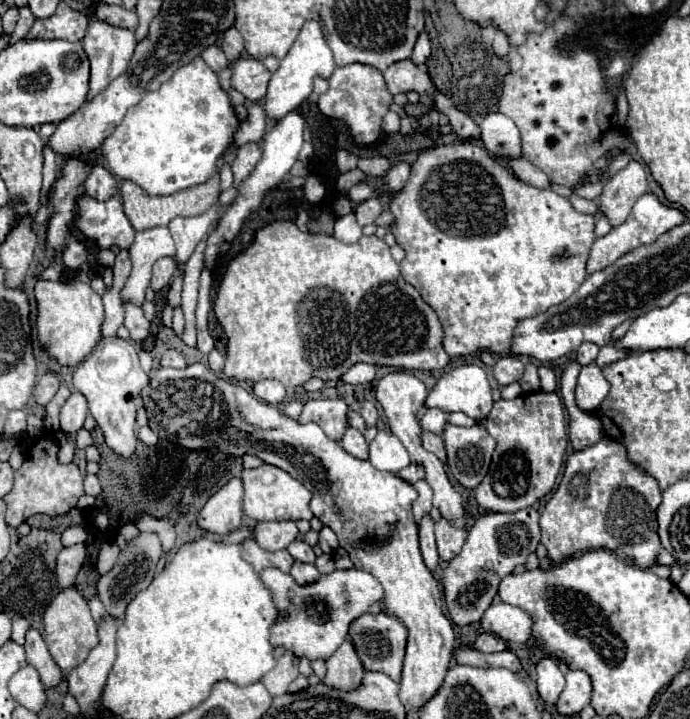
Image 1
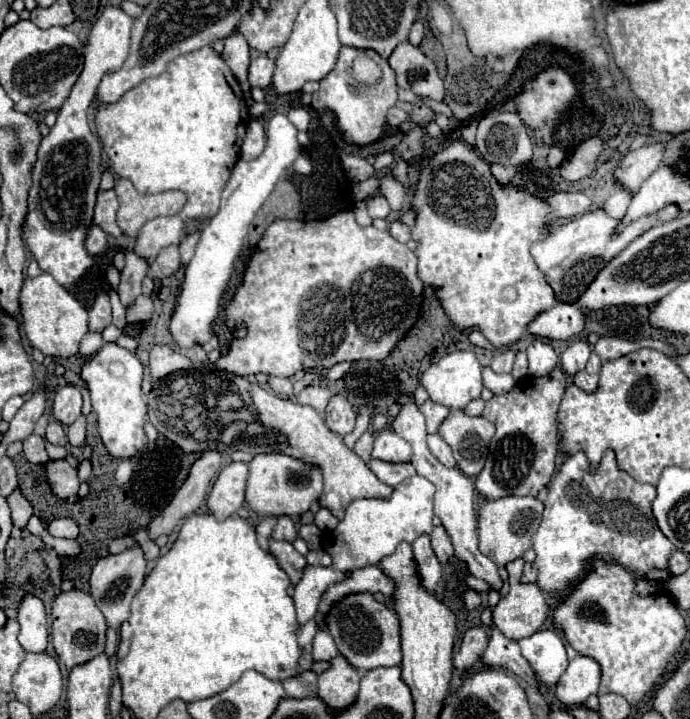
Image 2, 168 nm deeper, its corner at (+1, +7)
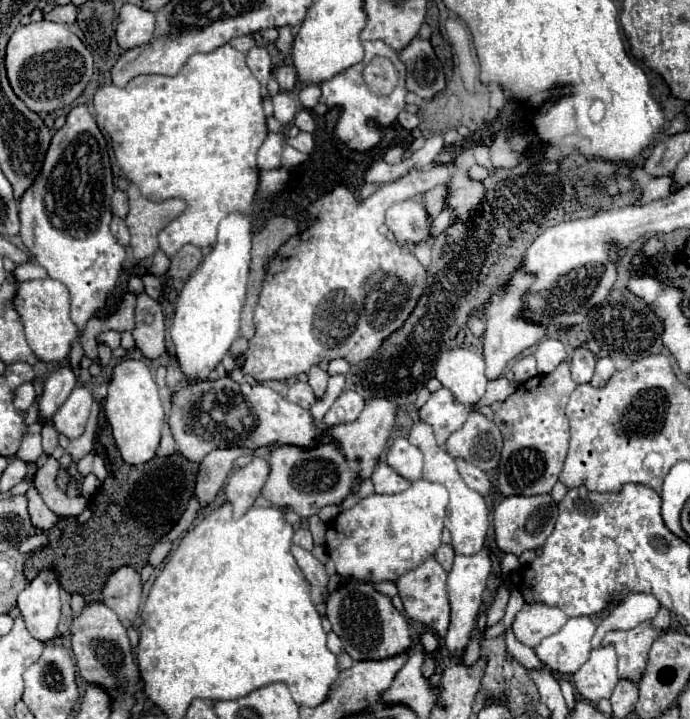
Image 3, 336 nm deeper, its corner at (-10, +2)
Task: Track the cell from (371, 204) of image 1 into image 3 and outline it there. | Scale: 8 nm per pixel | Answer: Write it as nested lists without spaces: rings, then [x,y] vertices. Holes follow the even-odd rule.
[[[416,199],[396,203],[386,213],[386,225],[400,243],[416,243],[428,239],[428,221],[424,205]]]

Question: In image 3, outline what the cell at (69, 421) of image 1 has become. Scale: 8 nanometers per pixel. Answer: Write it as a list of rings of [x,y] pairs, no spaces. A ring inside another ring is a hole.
[[[76,387],[70,393],[70,397],[66,399],[66,403],[54,415],[54,419],[52,419],[54,429],[58,433],[66,435],[68,439],[78,439],[84,433],[86,421],[90,417],[92,401],[94,399],[86,387]]]

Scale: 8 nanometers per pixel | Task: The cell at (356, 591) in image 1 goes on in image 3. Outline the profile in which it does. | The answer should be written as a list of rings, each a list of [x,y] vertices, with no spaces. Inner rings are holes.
[[[428,557],[422,561],[416,569],[410,569],[408,573],[400,575],[394,583],[398,587],[398,595],[404,601],[404,609],[410,619],[420,621],[424,625],[430,625],[436,629],[440,637],[446,635],[448,621],[450,621],[450,605],[448,605],[448,595],[446,595],[446,577],[448,573],[442,571],[442,565],[436,561],[436,557]]]

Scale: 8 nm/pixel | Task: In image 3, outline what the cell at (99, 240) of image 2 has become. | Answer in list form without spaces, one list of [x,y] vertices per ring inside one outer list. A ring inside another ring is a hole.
[[[114,217],[114,219],[112,219],[110,231],[112,231],[112,235],[116,237],[116,241],[120,241],[120,245],[128,245],[128,243],[130,243],[128,227],[126,227],[126,223],[124,223],[120,217]]]

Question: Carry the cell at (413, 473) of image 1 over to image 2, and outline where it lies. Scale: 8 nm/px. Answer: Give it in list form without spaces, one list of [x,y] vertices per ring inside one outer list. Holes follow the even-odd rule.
[[[369,460],[369,468],[383,484],[387,484],[391,488],[395,488],[405,478],[415,476],[415,468],[411,462],[391,464],[391,462],[383,462],[383,460]]]

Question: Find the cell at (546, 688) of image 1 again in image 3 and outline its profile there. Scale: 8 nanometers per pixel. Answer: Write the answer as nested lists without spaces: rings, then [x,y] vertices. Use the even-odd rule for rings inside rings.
[[[572,617],[566,625],[546,637],[534,651],[536,657],[556,675],[572,677],[590,657],[590,639],[596,625],[588,617]]]

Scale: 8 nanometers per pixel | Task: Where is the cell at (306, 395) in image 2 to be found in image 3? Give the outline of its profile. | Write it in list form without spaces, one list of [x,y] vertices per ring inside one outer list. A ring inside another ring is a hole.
[[[312,367],[308,373],[308,383],[312,391],[316,393],[316,399],[322,399],[326,393],[326,383],[328,383],[328,373],[322,371],[320,367]]]

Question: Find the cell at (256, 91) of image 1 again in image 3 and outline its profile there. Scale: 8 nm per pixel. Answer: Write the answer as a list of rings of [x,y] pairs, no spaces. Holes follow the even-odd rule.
[[[280,65],[272,73],[274,73],[274,77],[276,77],[276,81],[278,81],[282,91],[292,91],[294,89],[294,85],[296,85],[296,73],[294,73],[292,65]]]

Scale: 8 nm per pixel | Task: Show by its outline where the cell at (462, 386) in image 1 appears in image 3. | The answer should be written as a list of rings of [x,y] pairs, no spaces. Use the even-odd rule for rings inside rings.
[[[452,349],[442,353],[436,363],[434,375],[442,387],[450,389],[456,401],[470,407],[478,403],[486,393],[484,357],[470,349]]]

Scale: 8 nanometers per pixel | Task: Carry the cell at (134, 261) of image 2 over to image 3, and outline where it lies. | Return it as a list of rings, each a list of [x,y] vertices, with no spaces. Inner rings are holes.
[[[156,251],[154,257],[152,257],[152,265],[150,265],[150,273],[156,275],[156,277],[162,277],[170,267],[170,259],[162,253],[162,251]]]

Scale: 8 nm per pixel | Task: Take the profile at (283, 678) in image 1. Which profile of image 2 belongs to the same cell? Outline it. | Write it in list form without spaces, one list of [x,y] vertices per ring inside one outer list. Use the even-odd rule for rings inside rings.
[[[321,566],[305,568],[303,578],[295,586],[295,594],[293,594],[295,608],[297,608],[297,620],[301,620],[301,626],[307,620],[315,618],[325,590],[347,578],[349,578],[349,572],[339,572],[333,568],[321,568]]]

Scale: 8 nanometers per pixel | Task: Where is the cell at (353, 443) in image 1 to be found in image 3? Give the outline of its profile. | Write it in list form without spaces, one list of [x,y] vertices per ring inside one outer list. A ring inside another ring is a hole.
[[[344,391],[334,405],[330,407],[330,411],[324,415],[324,423],[328,427],[336,427],[336,425],[344,425],[344,423],[352,423],[358,419],[358,415],[364,409],[364,399],[354,393],[354,391]]]

